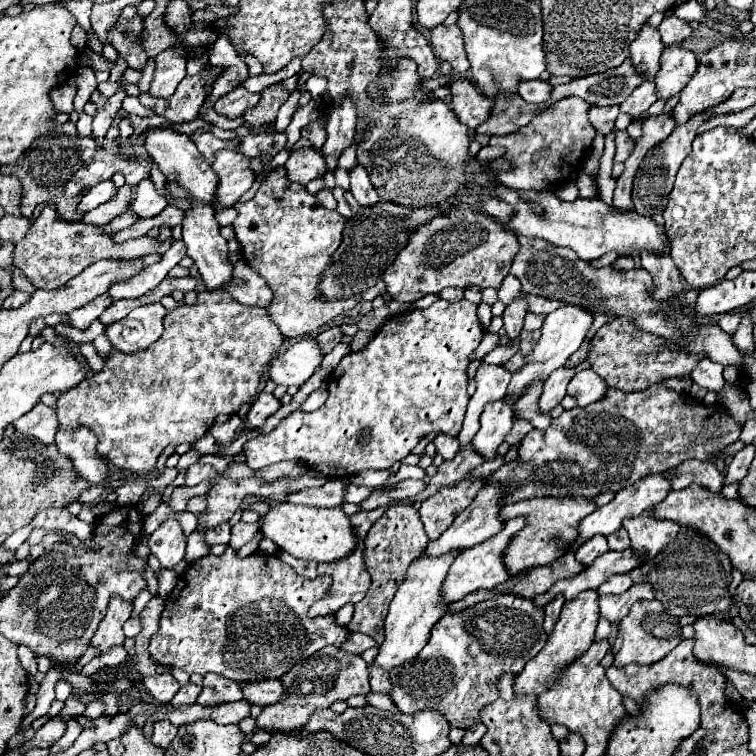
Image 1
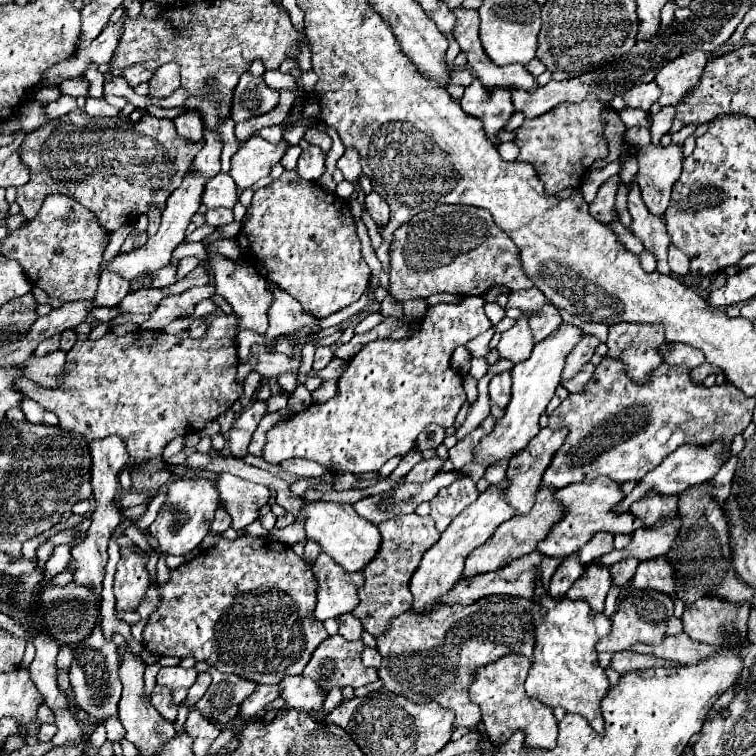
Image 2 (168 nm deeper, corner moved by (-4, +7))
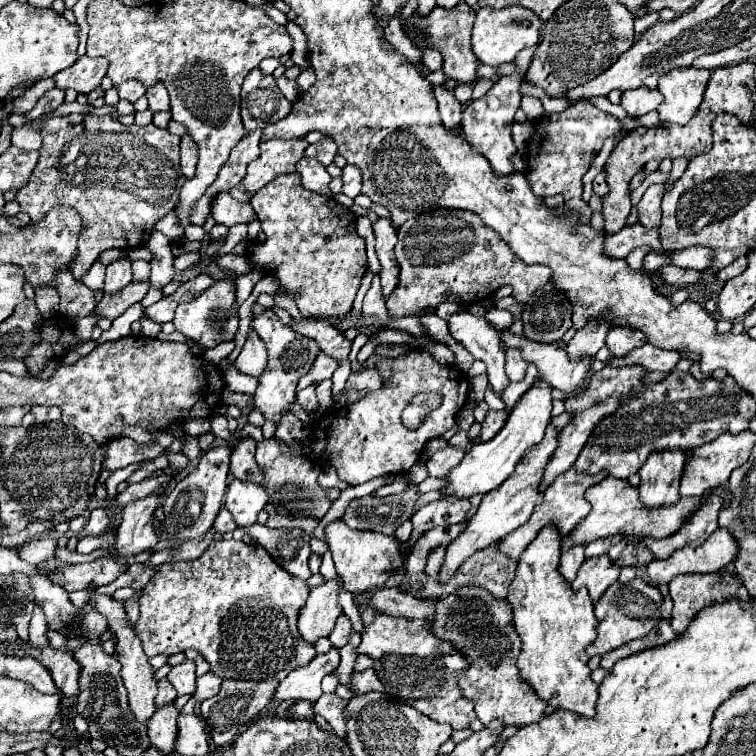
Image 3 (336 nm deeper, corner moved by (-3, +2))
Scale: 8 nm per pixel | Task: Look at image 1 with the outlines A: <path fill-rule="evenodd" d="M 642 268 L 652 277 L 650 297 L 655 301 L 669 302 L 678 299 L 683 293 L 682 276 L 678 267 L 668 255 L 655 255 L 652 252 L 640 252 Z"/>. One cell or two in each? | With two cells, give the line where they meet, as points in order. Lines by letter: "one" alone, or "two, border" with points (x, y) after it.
A: one

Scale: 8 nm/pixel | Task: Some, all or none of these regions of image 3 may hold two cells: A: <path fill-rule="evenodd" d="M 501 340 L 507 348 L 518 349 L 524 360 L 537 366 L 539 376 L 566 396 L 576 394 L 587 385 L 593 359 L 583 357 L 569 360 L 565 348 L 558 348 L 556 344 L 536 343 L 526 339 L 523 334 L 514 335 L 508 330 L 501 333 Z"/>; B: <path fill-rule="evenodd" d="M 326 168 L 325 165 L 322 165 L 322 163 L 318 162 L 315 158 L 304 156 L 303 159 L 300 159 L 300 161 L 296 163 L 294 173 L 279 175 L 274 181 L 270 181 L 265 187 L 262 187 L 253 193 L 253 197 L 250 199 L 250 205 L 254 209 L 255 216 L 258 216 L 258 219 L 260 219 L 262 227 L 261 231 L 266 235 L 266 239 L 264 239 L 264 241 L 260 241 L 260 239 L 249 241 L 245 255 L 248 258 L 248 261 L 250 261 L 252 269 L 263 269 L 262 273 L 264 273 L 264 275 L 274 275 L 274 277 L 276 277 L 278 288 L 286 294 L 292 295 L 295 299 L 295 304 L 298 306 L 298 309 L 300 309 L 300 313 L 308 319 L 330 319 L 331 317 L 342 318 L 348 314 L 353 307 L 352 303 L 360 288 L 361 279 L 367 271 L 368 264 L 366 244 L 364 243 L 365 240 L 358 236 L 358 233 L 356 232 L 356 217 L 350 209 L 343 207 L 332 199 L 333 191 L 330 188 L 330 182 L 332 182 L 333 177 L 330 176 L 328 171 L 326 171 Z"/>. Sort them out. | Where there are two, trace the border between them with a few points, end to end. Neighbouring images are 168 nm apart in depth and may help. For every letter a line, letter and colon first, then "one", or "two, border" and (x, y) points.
A: one
B: two, border (295, 172), (298, 174), (300, 183), (308, 190), (332, 197)

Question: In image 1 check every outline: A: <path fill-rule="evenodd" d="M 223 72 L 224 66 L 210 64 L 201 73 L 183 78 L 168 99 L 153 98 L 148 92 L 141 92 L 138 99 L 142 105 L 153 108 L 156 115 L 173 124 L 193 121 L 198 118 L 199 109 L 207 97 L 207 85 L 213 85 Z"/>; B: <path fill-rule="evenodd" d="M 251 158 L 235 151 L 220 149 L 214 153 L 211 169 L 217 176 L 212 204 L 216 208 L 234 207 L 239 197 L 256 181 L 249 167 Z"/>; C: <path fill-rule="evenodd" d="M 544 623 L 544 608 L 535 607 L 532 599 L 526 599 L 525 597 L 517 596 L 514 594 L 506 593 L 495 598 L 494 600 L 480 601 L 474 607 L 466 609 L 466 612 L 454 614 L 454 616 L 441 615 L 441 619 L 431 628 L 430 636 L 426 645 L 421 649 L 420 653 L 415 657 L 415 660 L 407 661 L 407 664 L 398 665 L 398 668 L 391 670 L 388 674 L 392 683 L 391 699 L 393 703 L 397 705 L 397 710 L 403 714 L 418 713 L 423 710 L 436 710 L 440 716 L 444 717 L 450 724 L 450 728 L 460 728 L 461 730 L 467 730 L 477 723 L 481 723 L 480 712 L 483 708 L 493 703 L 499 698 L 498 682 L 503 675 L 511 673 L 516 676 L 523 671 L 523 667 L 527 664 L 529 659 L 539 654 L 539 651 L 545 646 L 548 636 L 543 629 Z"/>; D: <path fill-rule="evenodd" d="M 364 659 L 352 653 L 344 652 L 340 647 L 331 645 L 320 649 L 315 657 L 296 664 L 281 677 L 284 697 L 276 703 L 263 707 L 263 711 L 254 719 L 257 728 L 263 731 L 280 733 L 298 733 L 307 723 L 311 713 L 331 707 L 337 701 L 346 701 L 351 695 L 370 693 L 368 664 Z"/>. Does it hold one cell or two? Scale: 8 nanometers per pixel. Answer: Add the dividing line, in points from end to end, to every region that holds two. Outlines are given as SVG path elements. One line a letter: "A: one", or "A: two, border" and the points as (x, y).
A: one
B: one
C: one
D: one

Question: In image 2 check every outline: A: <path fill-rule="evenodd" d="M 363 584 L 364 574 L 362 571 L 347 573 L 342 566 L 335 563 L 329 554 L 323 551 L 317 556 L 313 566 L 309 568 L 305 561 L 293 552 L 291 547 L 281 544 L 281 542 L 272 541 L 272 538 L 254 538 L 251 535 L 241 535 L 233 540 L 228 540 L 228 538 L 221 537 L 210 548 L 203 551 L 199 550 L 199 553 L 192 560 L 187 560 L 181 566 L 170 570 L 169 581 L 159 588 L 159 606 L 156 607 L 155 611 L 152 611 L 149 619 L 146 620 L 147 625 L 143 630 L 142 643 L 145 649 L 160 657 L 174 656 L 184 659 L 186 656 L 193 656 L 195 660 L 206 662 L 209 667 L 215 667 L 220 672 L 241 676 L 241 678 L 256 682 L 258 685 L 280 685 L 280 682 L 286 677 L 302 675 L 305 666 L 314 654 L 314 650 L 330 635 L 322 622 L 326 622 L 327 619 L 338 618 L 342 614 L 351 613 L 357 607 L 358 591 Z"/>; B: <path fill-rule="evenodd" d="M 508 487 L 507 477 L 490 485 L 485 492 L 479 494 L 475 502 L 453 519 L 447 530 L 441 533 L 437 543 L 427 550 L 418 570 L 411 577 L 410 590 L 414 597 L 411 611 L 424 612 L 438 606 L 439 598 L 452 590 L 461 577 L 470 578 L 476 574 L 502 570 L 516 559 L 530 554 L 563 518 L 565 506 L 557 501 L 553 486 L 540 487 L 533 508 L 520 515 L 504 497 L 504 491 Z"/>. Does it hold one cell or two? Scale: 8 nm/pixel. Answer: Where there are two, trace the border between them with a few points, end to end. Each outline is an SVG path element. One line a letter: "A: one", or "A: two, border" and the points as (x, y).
A: two, border (310, 568), (316, 584), (312, 614), (321, 622)
B: two, border (517, 515), (504, 521), (488, 539), (466, 558), (462, 569), (462, 576)

